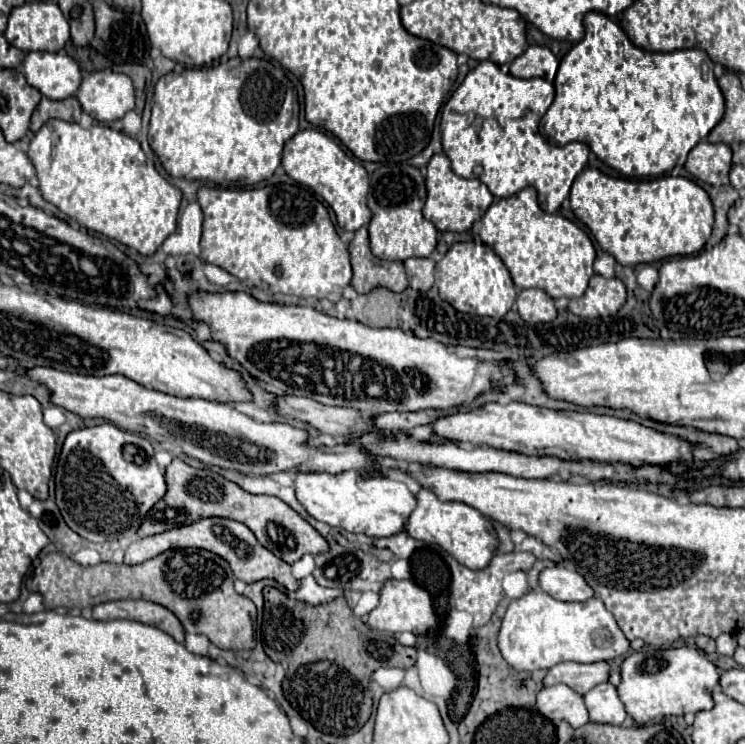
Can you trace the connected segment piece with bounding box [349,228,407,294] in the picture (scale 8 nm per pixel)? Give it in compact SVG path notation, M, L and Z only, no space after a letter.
M367 228L355 232L349 244L351 266L353 266L353 288L359 294L367 294L377 286L385 286L393 292L403 292L407 288L407 276L403 262L387 262L373 256L369 248Z

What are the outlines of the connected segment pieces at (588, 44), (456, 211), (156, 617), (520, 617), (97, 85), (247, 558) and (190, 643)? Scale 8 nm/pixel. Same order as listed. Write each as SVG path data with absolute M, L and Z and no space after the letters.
M585 14L583 40L565 54L555 76L555 100L545 112L541 124L545 136L565 146L569 142L587 144L601 162L629 178L655 178L673 170L681 154L707 138L725 114L725 98L713 74L713 60L705 50L647 52L637 48L627 34L605 14Z
M435 154L427 164L427 200L423 206L423 216L435 224L437 230L445 232L465 232L477 222L493 202L493 194L479 180L467 180L451 170L451 162L445 154Z
M115 600L115 602L103 602L93 608L95 620L115 620L115 618L127 618L137 620L143 624L151 624L163 632L167 632L173 640L183 642L183 626L177 620L177 616L167 610L161 604L149 602L149 600Z
M543 590L513 600L499 630L499 650L515 670L553 668L559 662L599 662L625 656L629 640L617 626L613 614L599 598L587 602L561 602Z
M97 70L81 82L77 100L97 122L111 122L133 110L135 90L129 76L111 70Z
M203 518L203 520L187 524L187 526L179 526L179 528L161 532L161 534L139 538L127 548L125 564L141 564L145 560L151 560L151 558L163 554L169 548L189 548L189 546L219 554L221 558L225 558L229 562L235 578L239 578L243 582L257 582L263 578L271 578L271 580L277 580L279 584L283 584L287 590L295 592L299 588L299 582L291 574L291 566L287 562L283 562L281 558L277 558L275 554L271 554L267 548L263 548L259 544L259 540L255 538L255 534L245 524L229 520L229 518Z
M185 634L185 646L193 652L193 654L201 654L201 656L207 656L207 646L209 646L209 640L201 634Z

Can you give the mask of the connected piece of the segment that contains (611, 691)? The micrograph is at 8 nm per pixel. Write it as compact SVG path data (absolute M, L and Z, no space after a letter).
M603 682L595 686L583 698L585 698L585 704L589 706L589 718L593 722L623 724L623 720L627 718L627 710L619 700L617 688L611 682Z

